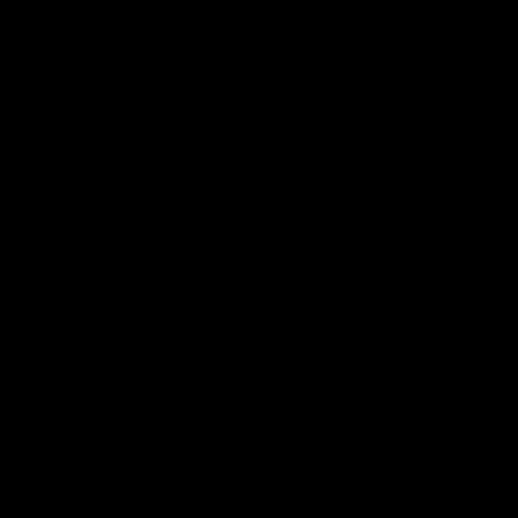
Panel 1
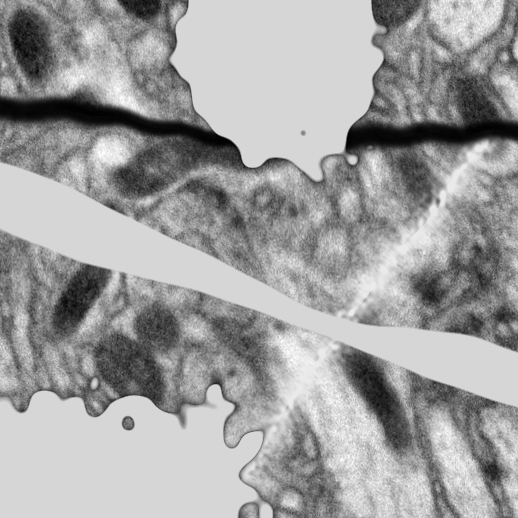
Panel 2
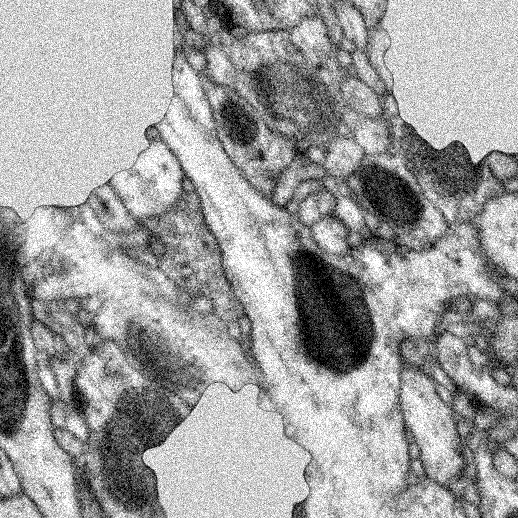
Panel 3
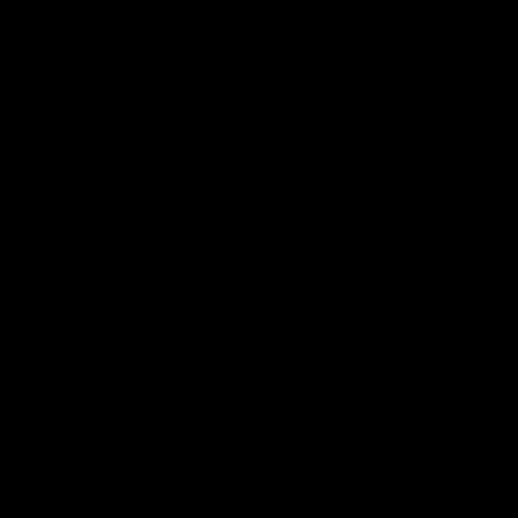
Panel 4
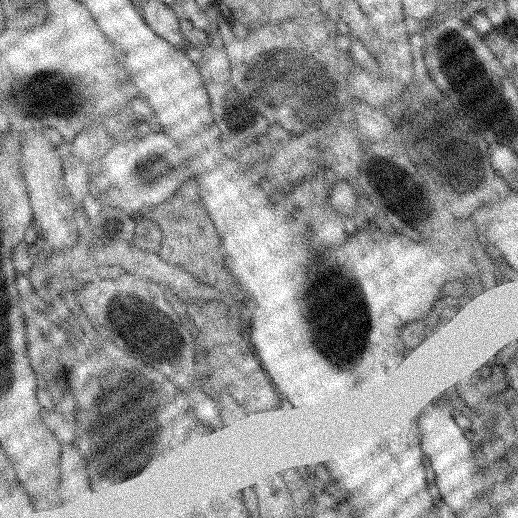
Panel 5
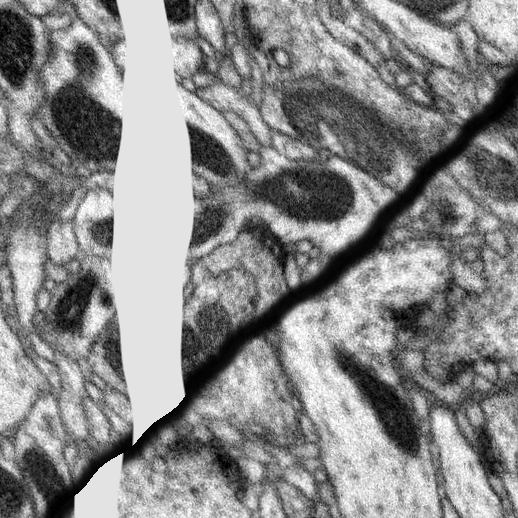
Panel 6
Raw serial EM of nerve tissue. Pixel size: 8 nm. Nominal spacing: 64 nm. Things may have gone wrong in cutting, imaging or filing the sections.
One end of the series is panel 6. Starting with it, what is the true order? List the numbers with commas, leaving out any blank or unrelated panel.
6, 2, 5, 3

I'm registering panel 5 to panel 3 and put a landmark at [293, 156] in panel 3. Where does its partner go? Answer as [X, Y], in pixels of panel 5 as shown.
[288, 140]

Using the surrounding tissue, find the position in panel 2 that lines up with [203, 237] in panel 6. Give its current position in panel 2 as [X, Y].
[141, 190]

